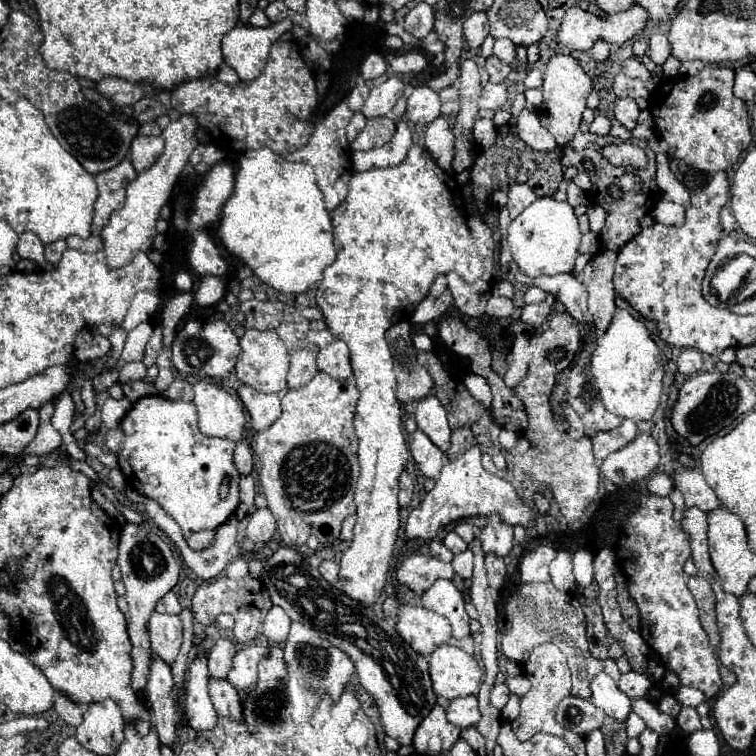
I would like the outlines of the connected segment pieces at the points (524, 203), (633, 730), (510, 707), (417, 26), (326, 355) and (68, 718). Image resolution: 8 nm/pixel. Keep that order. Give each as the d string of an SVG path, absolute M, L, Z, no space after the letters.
M527 184L511 186L509 188L509 200L507 200L507 210L509 210L511 218L517 218L517 214L521 214L535 200L537 200L537 196Z
M629 714L629 718L627 718L627 736L629 736L629 738L639 736L645 728L647 728L645 722L643 722L637 714Z
M511 694L511 696L509 696L509 702L507 702L507 706L501 710L501 716L503 716L505 720L515 720L515 718L519 716L519 696L517 696L517 694Z
M425 2L417 4L407 16L405 16L405 30L417 38L425 38L429 32L433 32L435 26L435 14L433 8Z
M333 340L317 354L317 368L327 372L331 378L351 378L353 372L349 364L349 346L341 340Z
M57 694L55 700L55 712L69 724L69 726L79 726L83 722L83 710L79 704L75 704L73 700L69 700L65 694Z

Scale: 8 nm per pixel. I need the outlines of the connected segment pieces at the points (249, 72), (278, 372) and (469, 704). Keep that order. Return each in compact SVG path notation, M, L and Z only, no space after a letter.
M285 18L269 28L253 28L237 24L231 32L225 34L221 42L221 52L225 64L229 64L241 80L253 80L261 74L265 60L269 56L271 44L287 30L293 30L295 22Z
M245 330L243 338L239 340L241 354L237 356L235 374L237 378L259 390L259 392L285 392L287 390L287 372L289 372L289 352L281 342L275 330Z
M465 696L465 698L455 698L449 702L445 708L447 720L459 728L469 728L475 726L481 718L479 708L477 708L477 696Z

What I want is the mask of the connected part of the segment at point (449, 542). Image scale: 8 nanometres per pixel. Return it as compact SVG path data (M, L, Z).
M449 532L449 534L443 538L443 544L445 544L453 554L461 554L461 552L467 550L467 542L465 542L461 536L457 536L455 532Z

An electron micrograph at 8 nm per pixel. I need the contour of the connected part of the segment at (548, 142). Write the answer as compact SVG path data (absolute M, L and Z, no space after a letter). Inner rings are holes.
M527 108L517 118L517 132L519 132L519 138L537 152L557 150L555 138L539 124L537 114L527 110Z

